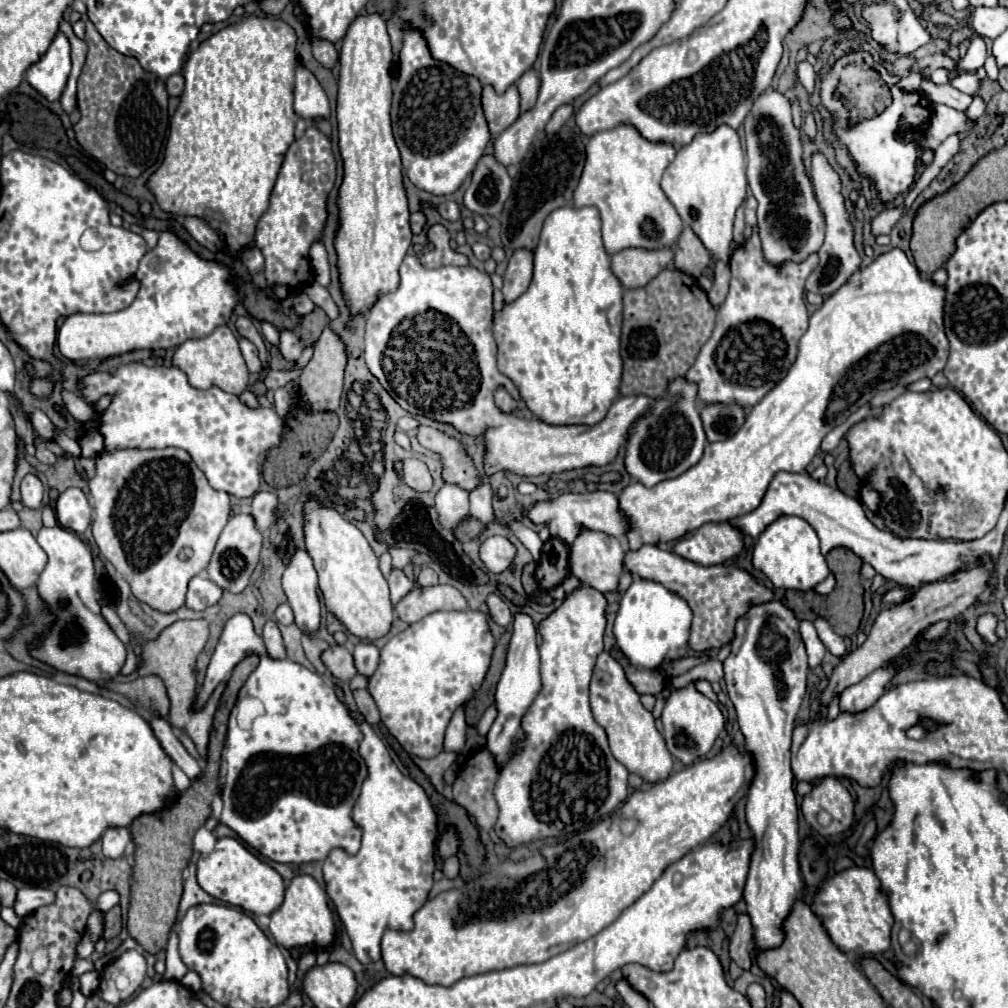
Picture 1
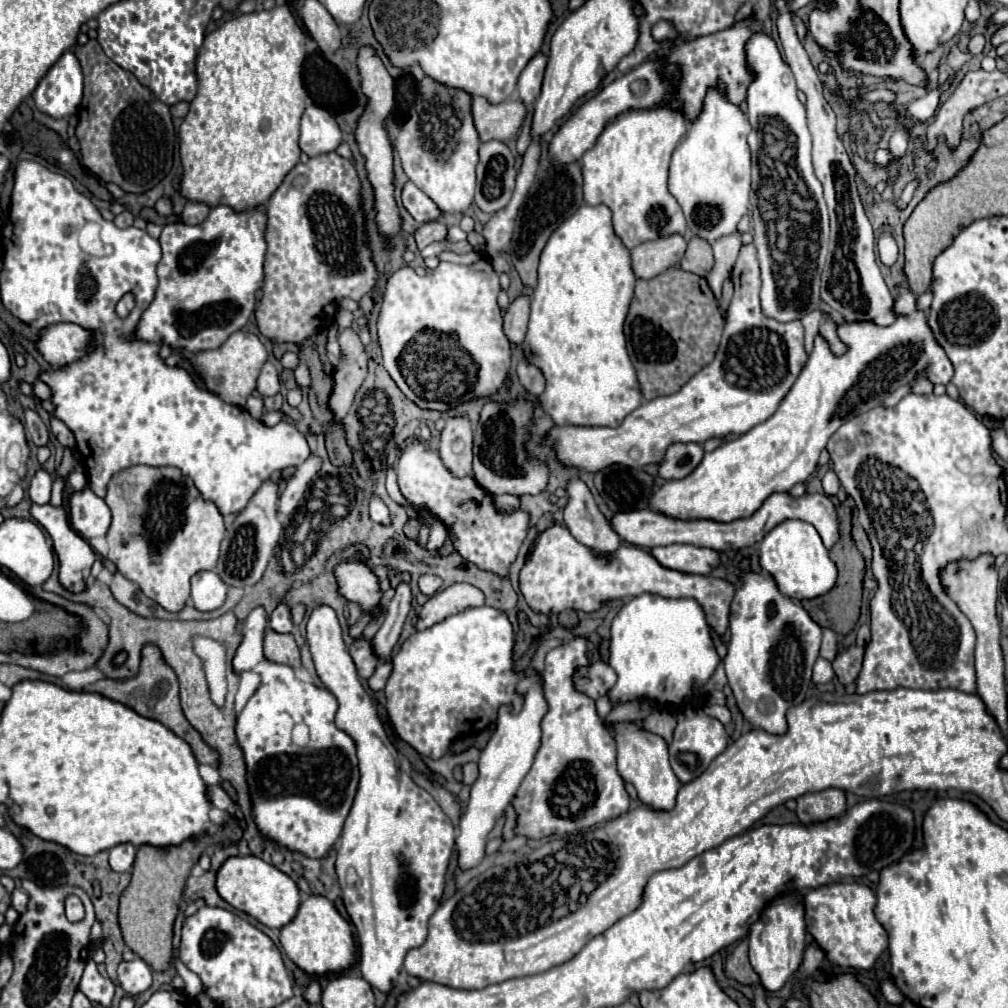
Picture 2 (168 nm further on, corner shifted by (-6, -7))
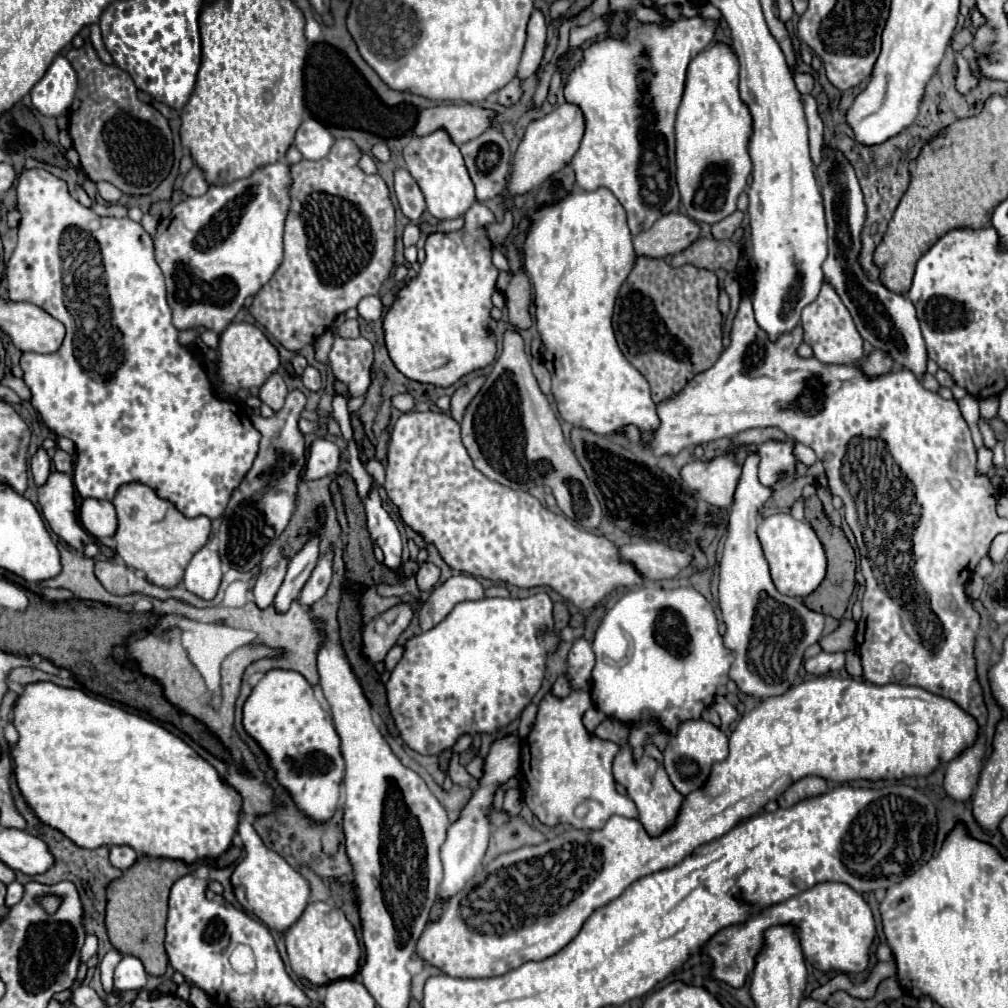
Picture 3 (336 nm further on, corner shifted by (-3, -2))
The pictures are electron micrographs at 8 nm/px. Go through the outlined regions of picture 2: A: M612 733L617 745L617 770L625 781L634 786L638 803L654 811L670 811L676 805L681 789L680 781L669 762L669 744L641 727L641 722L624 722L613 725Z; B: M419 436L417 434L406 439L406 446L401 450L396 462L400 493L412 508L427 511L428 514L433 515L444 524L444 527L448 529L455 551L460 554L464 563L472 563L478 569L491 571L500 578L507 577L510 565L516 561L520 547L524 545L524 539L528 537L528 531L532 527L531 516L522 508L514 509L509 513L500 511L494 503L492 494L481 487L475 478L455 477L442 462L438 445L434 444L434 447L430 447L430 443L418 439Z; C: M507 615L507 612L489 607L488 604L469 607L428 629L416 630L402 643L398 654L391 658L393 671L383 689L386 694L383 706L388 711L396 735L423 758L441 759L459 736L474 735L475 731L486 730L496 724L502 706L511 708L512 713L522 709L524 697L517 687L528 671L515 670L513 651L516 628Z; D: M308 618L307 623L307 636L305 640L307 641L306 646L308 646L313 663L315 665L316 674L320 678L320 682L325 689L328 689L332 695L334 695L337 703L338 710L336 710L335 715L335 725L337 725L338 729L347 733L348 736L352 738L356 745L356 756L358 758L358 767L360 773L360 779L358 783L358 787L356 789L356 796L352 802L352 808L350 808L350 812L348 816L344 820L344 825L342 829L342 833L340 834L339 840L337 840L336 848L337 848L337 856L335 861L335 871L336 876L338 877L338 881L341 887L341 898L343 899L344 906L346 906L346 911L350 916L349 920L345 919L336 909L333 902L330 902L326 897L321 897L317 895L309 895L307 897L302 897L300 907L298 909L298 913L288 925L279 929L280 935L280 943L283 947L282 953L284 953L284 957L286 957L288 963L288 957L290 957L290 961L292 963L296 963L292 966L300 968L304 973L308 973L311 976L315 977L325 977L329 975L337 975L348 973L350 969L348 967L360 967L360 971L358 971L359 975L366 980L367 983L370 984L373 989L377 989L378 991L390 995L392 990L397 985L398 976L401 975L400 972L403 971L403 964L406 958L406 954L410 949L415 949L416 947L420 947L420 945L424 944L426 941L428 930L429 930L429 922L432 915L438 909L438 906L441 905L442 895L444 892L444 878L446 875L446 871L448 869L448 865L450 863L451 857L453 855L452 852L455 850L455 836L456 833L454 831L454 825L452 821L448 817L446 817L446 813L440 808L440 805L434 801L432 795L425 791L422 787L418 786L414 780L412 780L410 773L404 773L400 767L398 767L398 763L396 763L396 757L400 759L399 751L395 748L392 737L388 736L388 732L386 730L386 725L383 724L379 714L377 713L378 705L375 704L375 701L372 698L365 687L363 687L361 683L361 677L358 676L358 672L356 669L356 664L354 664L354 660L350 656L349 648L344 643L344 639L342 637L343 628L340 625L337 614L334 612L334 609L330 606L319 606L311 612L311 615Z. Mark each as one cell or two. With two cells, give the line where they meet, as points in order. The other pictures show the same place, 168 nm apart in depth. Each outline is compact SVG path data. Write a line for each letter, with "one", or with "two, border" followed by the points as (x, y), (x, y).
A: one
B: one
C: one
D: two, border (350, 920), (357, 946), (356, 966)

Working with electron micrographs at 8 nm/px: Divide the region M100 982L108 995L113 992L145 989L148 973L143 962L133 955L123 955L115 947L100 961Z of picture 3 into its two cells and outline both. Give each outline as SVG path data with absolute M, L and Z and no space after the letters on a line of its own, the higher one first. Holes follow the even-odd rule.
M113 947L113 949L110 949L106 956L99 963L101 971L100 982L103 984L102 988L104 989L104 992L106 992L108 995L115 992L114 971L115 967L117 967L117 964L119 964L119 961L121 961L122 958L123 954Z
M123 955L114 971L115 992L140 991L145 989L148 973L143 962L133 955Z

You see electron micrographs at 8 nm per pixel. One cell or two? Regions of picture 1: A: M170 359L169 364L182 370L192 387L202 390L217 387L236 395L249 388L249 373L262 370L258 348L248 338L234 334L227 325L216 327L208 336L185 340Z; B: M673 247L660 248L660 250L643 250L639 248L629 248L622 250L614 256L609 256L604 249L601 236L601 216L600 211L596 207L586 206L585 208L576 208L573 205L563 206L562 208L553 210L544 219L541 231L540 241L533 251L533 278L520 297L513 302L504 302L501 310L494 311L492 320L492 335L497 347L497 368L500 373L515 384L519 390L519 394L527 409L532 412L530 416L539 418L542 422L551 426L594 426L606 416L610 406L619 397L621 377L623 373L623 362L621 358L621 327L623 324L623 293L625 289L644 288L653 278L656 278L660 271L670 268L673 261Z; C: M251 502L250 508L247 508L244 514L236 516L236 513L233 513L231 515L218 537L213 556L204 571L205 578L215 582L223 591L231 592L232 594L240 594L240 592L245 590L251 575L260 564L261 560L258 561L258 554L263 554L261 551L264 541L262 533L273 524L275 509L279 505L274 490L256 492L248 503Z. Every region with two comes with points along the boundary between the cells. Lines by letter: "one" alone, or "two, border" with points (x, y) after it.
A: two, border (238, 336), (239, 350), (249, 372)
B: two, border (611, 257), (610, 269), (624, 289)
C: two, border (247, 510), (255, 527), (261, 534)

